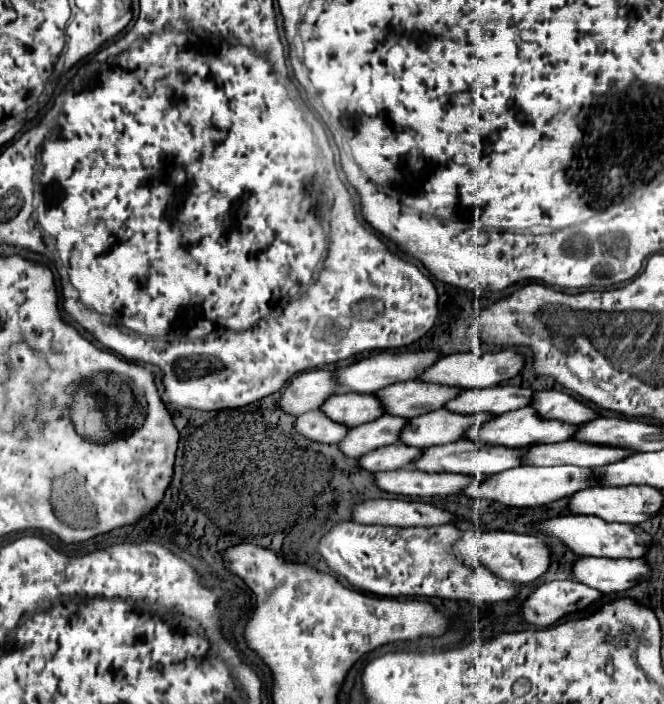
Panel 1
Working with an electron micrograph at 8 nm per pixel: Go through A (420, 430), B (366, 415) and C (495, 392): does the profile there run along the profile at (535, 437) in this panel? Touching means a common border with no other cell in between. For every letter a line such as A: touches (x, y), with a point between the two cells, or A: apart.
A: touches (476, 426)
B: apart
C: touches (510, 410)

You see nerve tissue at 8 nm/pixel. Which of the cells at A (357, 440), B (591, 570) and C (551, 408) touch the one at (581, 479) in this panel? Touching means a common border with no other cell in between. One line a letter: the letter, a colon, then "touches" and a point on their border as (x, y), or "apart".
A: apart
B: apart
C: apart

